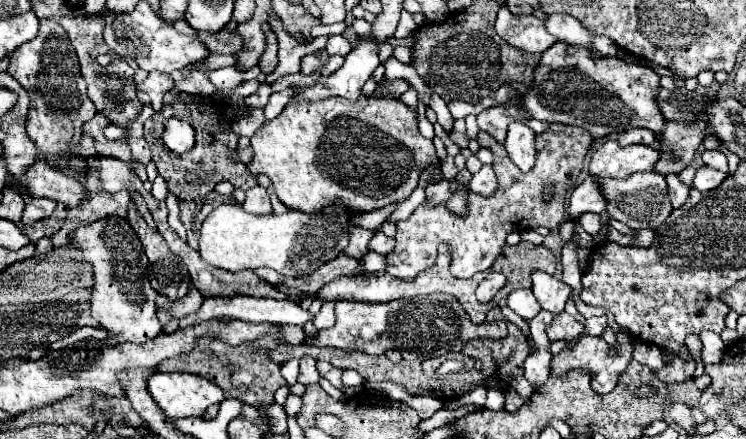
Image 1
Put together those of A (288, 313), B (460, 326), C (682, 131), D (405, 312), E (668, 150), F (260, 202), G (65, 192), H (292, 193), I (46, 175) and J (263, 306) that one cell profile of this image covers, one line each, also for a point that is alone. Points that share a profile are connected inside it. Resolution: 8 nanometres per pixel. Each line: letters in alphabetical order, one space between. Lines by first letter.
A J
B D
C E
F
G I
H

